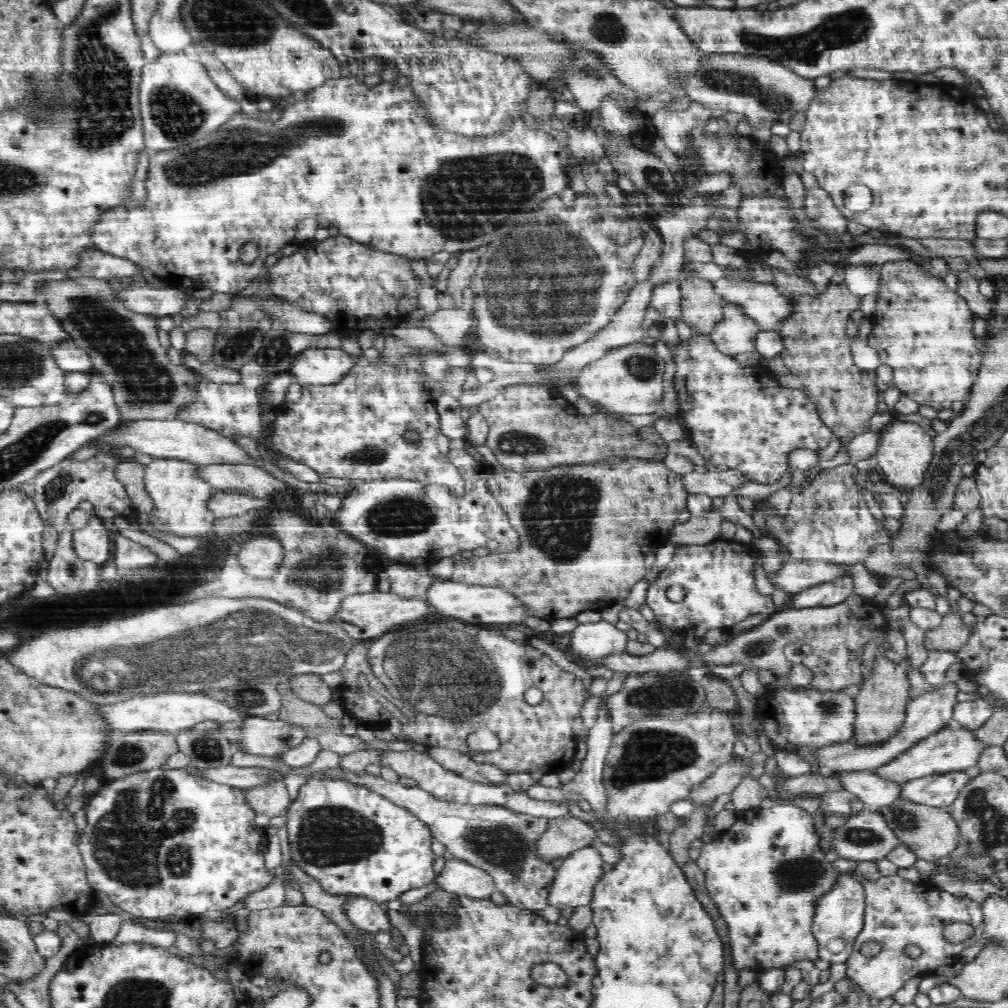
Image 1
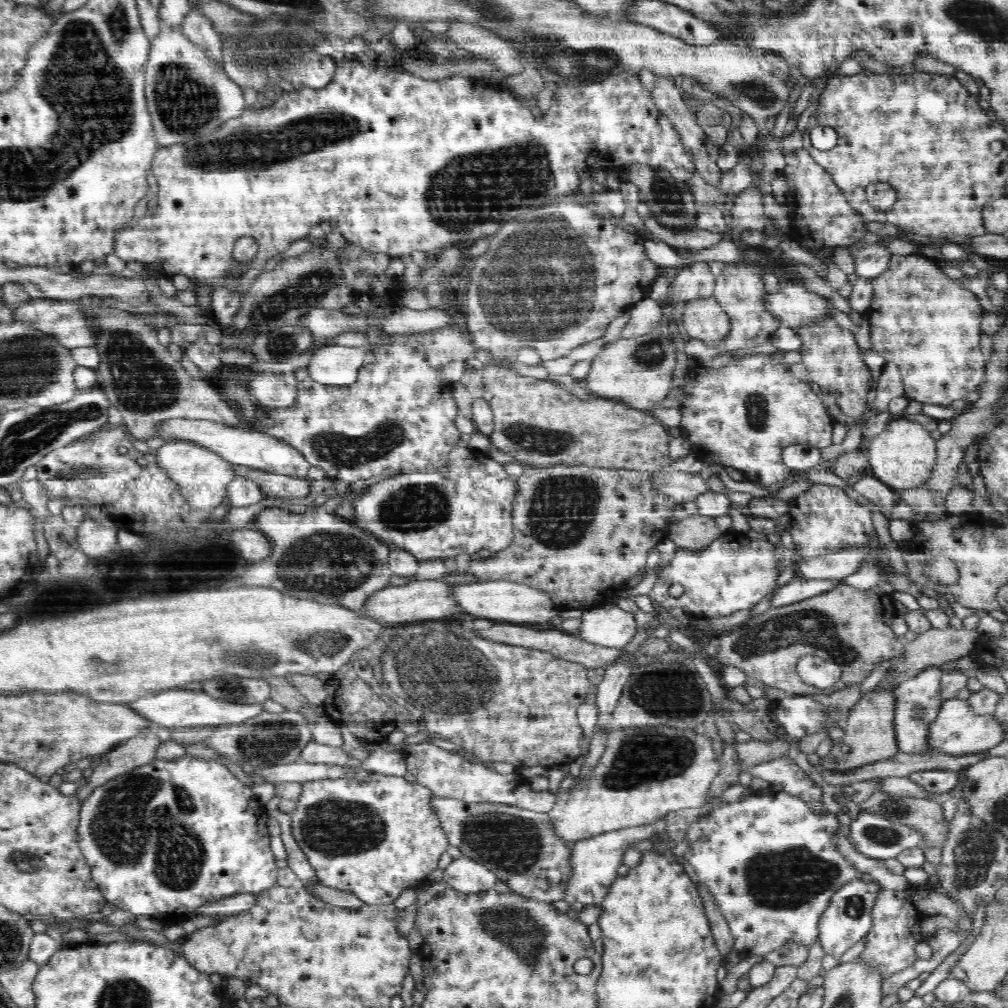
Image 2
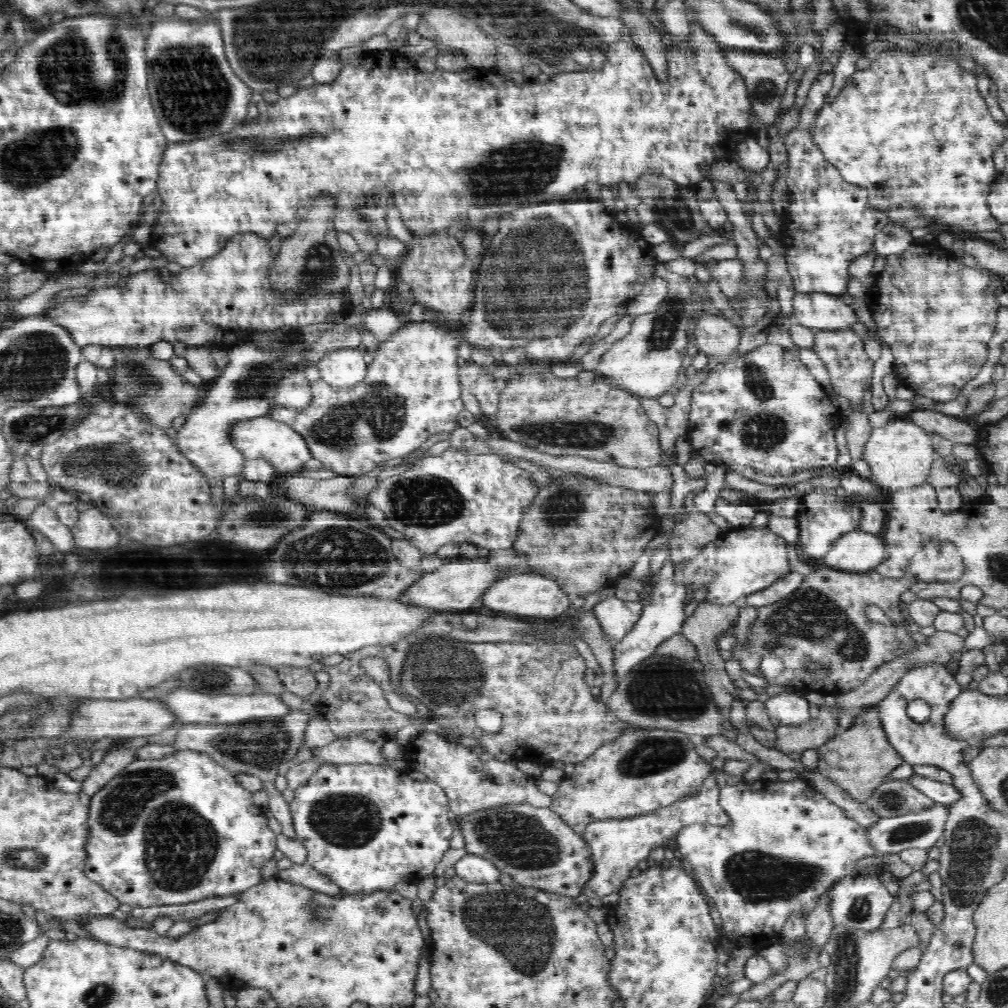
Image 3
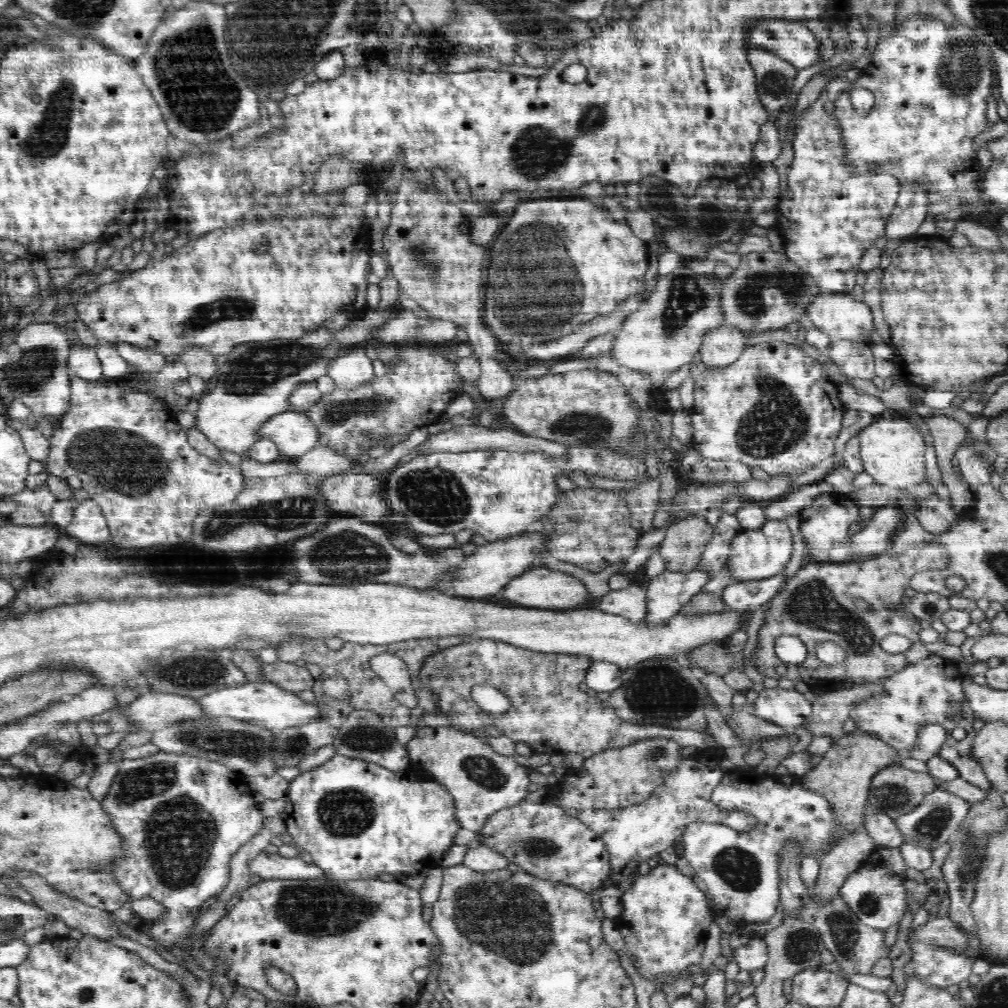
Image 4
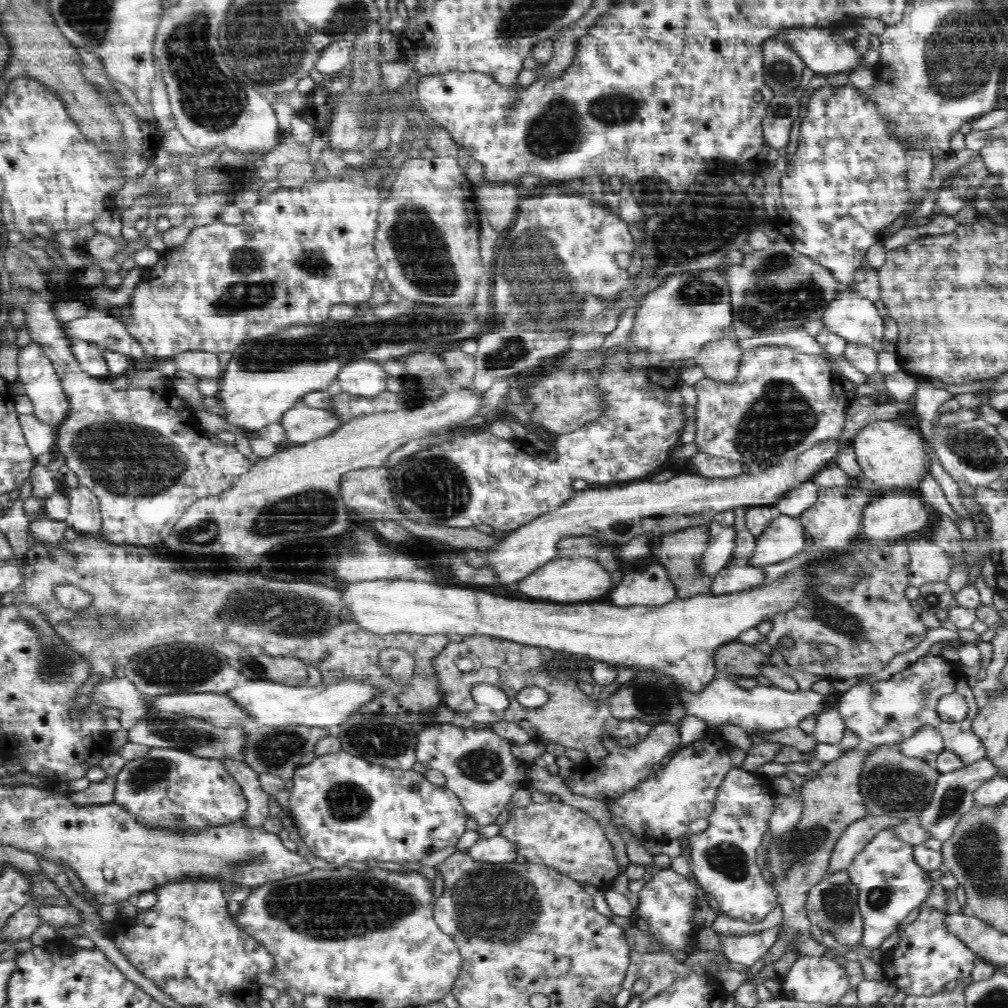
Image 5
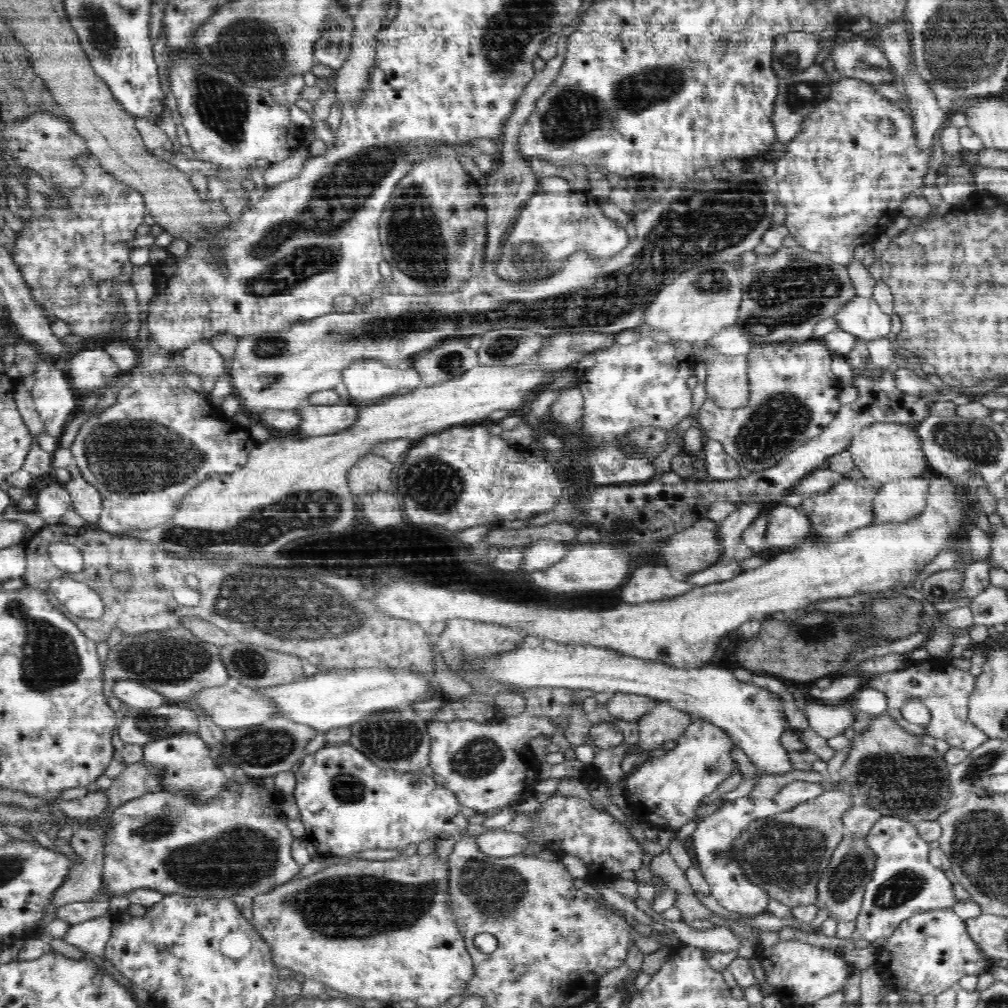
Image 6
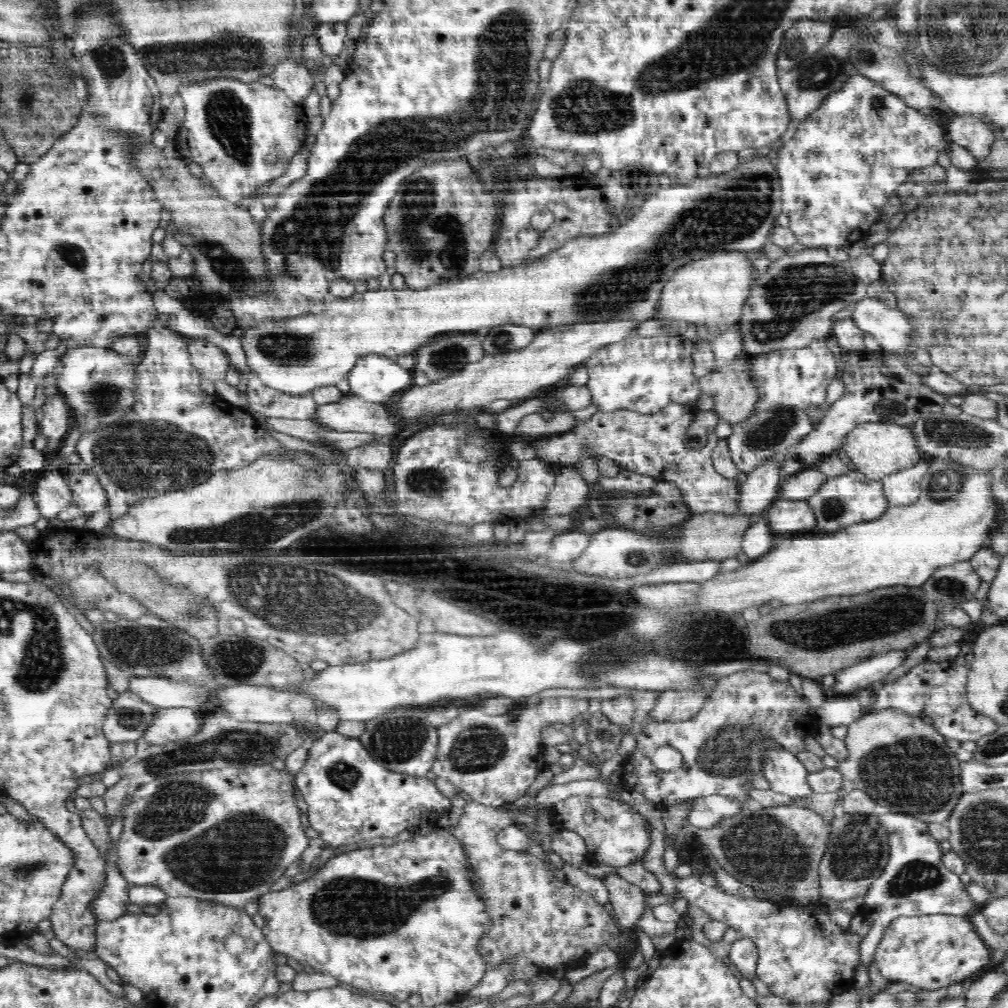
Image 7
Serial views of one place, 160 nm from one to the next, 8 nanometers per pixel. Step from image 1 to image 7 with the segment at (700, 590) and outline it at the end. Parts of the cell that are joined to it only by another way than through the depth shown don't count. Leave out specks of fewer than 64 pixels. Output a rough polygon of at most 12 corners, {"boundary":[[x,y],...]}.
{"boundary":[[778,497],[765,512],[773,533],[816,528],[806,500]]}

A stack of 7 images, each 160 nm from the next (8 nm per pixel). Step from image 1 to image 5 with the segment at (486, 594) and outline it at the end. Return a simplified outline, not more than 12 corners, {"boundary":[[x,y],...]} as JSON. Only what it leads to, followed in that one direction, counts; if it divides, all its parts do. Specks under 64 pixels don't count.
{"boundary":[[556,558],[518,584],[552,602],[590,600],[616,585],[591,558]]}

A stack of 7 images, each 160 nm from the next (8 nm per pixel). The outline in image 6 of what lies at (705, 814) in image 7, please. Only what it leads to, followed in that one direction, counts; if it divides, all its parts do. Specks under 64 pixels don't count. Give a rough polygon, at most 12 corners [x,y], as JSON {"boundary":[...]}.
{"boundary":[[754,800],[697,824],[698,869],[718,904],[754,916],[770,896],[746,879],[734,840],[758,820]]}

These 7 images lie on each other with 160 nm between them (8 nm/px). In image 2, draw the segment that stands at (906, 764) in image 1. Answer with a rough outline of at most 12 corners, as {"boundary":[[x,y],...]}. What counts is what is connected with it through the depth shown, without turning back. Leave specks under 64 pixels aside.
{"boundary":[[967,700],[942,702],[922,755],[996,747],[1006,731]]}

